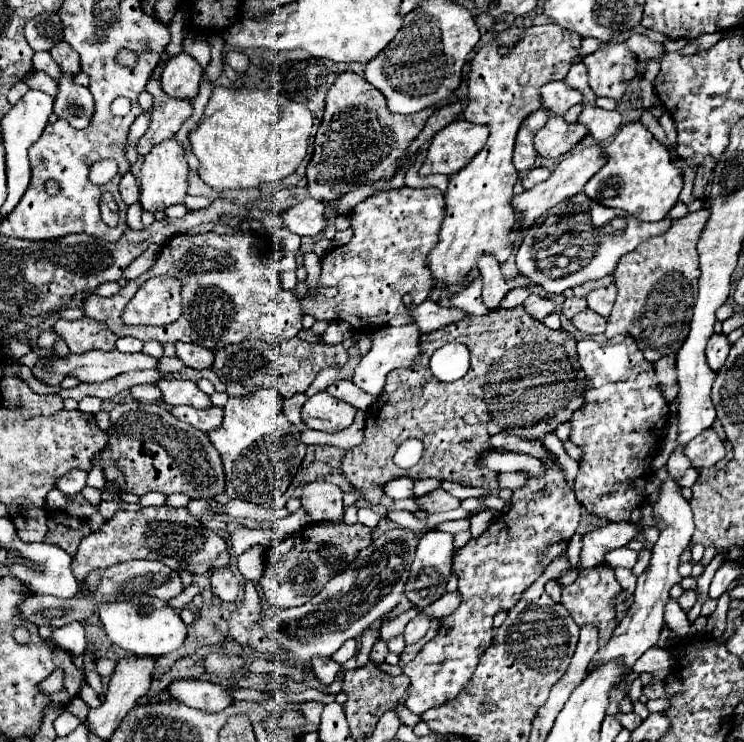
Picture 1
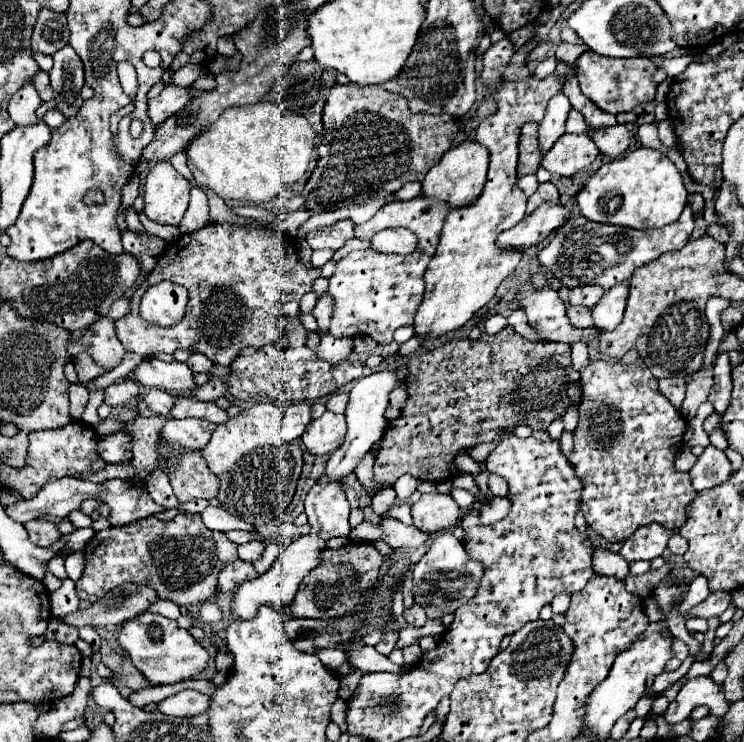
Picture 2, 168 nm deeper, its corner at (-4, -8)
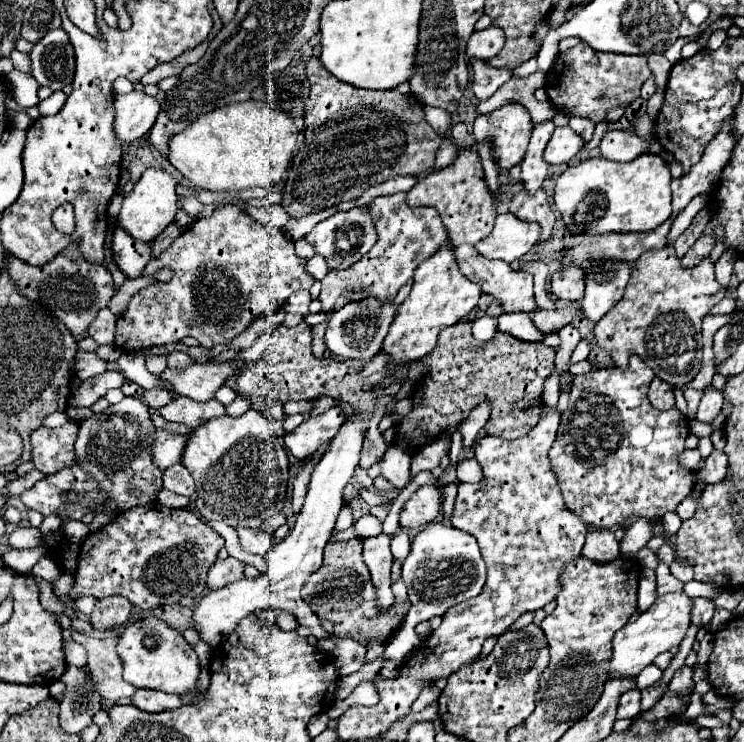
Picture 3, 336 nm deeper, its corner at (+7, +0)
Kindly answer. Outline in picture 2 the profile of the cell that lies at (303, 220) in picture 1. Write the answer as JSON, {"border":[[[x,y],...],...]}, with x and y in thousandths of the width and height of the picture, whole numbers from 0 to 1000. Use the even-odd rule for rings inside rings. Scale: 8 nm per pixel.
{"border":[[[456,296],[456,299],[445,302],[445,305],[415,313],[410,318],[410,323],[421,337],[431,337],[431,334],[453,337],[472,318],[474,318],[474,299],[472,296]]]}

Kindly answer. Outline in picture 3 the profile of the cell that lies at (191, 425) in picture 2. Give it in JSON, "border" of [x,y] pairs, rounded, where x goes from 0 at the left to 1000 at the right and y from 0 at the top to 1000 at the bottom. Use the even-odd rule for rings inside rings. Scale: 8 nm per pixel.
{"border":[[[210,580],[210,596],[207,596],[207,625],[212,631],[226,631],[237,623],[242,623],[242,615],[245,615],[245,606],[250,601],[250,593],[253,588],[234,588],[223,580]]]}

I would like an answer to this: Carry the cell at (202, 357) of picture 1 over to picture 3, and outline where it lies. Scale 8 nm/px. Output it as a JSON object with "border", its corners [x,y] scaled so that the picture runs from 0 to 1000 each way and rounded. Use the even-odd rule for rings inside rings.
{"border":[[[237,472],[237,474],[226,477],[226,493],[228,493],[228,496],[250,496],[250,493],[255,493],[258,488],[261,488],[261,482],[253,480],[250,474]]]}

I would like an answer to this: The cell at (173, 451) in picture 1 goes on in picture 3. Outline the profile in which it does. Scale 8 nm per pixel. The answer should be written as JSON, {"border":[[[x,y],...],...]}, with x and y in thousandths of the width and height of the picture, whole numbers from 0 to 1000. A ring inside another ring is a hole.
{"border":[[[234,625],[220,636],[220,658],[245,668],[258,668],[263,660],[255,636],[245,625]]]}

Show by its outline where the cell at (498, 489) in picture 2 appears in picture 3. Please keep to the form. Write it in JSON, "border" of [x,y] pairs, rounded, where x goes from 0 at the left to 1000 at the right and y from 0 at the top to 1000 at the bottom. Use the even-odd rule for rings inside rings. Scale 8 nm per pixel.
{"border":[[[637,617],[616,623],[613,633],[616,633],[616,650],[645,650],[648,647],[648,631]]]}

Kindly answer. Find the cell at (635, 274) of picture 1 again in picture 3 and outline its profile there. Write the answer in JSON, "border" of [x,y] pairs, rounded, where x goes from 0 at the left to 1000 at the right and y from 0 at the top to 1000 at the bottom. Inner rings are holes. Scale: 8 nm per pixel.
{"border":[[[903,332],[866,340],[852,353],[852,361],[849,361],[847,380],[841,385],[839,402],[828,410],[828,415],[823,415],[801,437],[798,458],[809,472],[815,472],[823,480],[825,493],[841,496],[844,482],[849,477],[858,477],[868,488],[868,493],[874,493],[879,499],[879,504],[887,512],[892,512],[892,515],[898,515],[903,520],[919,523],[935,507],[935,501],[944,496],[944,450],[941,450],[944,431],[954,420],[954,415],[962,412],[973,399],[976,399],[976,391],[962,377],[960,356],[954,353],[954,348],[944,350],[930,364],[922,364],[922,361],[914,358],[914,350],[909,348]]]}

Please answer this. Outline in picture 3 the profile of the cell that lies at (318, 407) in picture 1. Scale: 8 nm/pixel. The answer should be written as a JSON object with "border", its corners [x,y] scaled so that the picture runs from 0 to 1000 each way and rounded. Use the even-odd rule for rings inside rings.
{"border":[[[444,550],[425,563],[409,566],[395,582],[384,585],[382,601],[398,620],[411,623],[435,596],[444,596],[452,588],[457,571],[462,571],[462,555],[457,550]]]}

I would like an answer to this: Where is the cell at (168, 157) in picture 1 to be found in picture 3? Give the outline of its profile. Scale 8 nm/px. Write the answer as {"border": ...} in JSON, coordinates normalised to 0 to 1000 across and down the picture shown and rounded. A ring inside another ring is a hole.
{"border":[[[199,226],[199,229],[194,229],[194,235],[191,235],[188,245],[180,251],[180,256],[172,264],[167,264],[164,283],[156,291],[156,305],[167,307],[177,321],[183,321],[188,326],[207,326],[212,321],[212,315],[218,315],[220,307],[234,299],[237,283],[239,283],[237,272],[239,272],[237,243],[220,229]]]}

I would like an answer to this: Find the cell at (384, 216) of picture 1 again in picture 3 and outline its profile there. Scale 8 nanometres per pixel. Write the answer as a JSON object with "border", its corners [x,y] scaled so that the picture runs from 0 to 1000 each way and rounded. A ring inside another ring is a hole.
{"border":[[[546,261],[511,264],[497,275],[497,288],[503,294],[508,326],[484,353],[478,353],[468,364],[441,367],[441,372],[433,377],[433,394],[430,394],[430,407],[435,420],[446,420],[452,404],[481,391],[503,394],[511,407],[527,404],[535,396],[538,385],[554,377],[562,356],[575,350],[581,340],[589,340],[599,329],[602,315],[591,296],[591,288],[583,280],[551,280],[543,264]]]}

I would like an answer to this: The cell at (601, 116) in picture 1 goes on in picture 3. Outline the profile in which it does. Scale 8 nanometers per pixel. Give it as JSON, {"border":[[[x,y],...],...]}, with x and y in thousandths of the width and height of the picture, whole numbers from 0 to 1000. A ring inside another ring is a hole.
{"border":[[[823,175],[815,178],[806,191],[809,210],[825,218],[849,218],[855,210],[874,205],[874,191],[855,178]]]}

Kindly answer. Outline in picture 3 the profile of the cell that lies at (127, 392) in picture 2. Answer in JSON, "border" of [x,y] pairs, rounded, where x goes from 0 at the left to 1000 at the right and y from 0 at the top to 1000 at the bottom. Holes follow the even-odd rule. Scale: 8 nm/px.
{"border":[[[142,499],[140,504],[124,507],[108,518],[108,523],[91,539],[93,546],[122,549],[132,536],[137,536],[148,523],[161,523],[167,518],[167,507],[156,499]]]}

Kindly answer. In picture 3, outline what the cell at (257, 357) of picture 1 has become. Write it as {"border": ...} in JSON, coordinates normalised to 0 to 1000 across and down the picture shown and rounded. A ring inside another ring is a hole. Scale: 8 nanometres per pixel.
{"border":[[[403,434],[398,442],[374,439],[366,447],[363,458],[366,461],[363,461],[363,469],[358,472],[358,477],[317,509],[317,520],[325,534],[366,536],[366,539],[376,539],[379,544],[387,539],[398,539],[398,542],[401,539],[427,539],[468,504],[465,488],[427,485],[419,480],[417,439],[409,434]]]}

